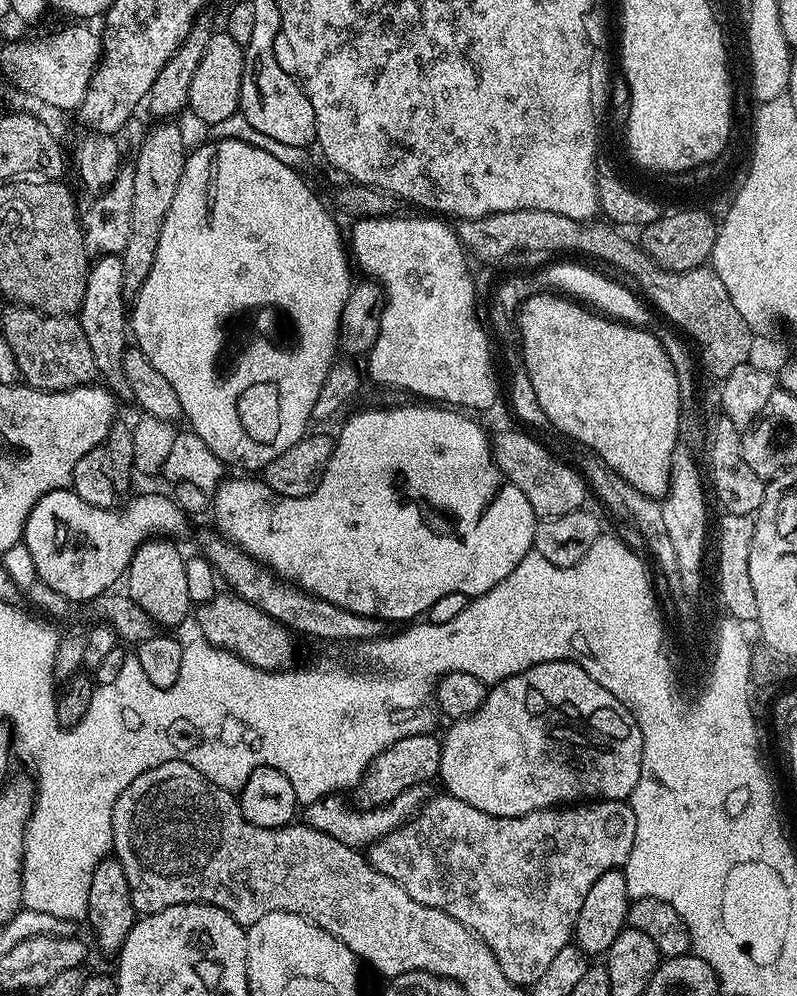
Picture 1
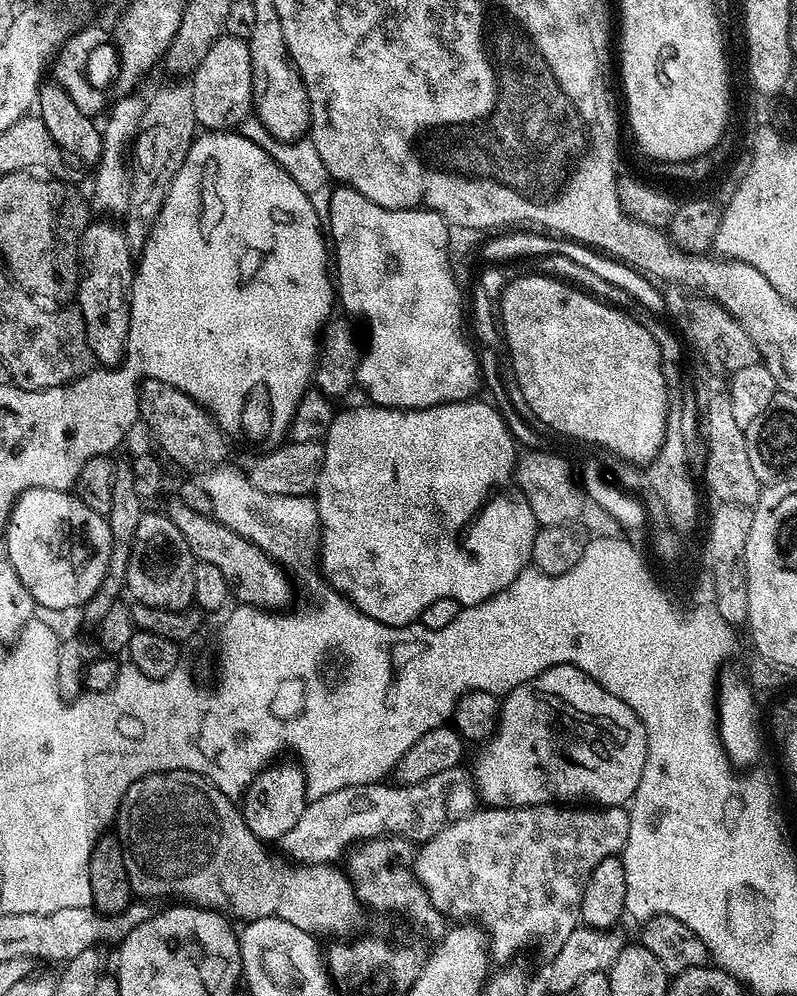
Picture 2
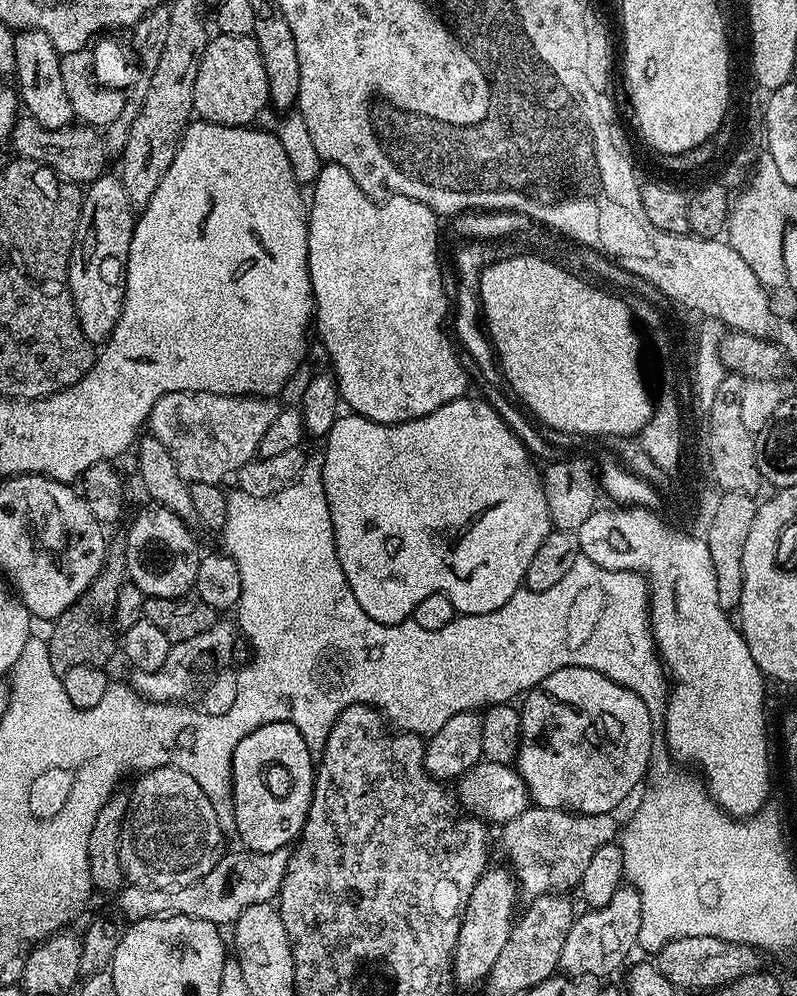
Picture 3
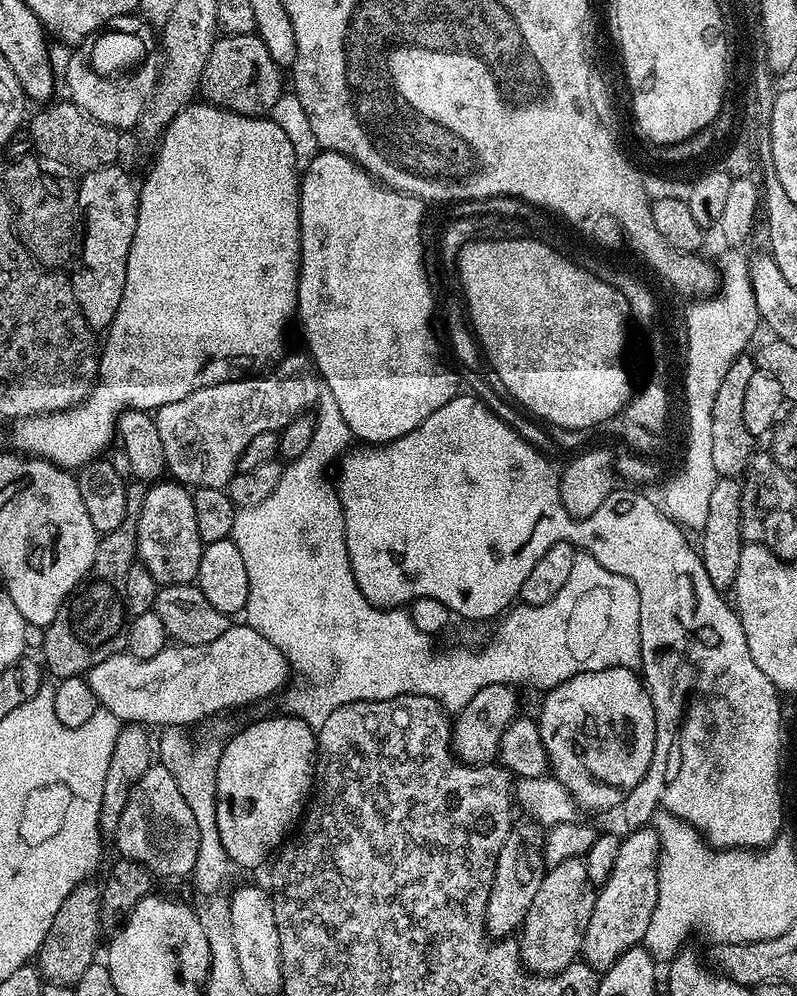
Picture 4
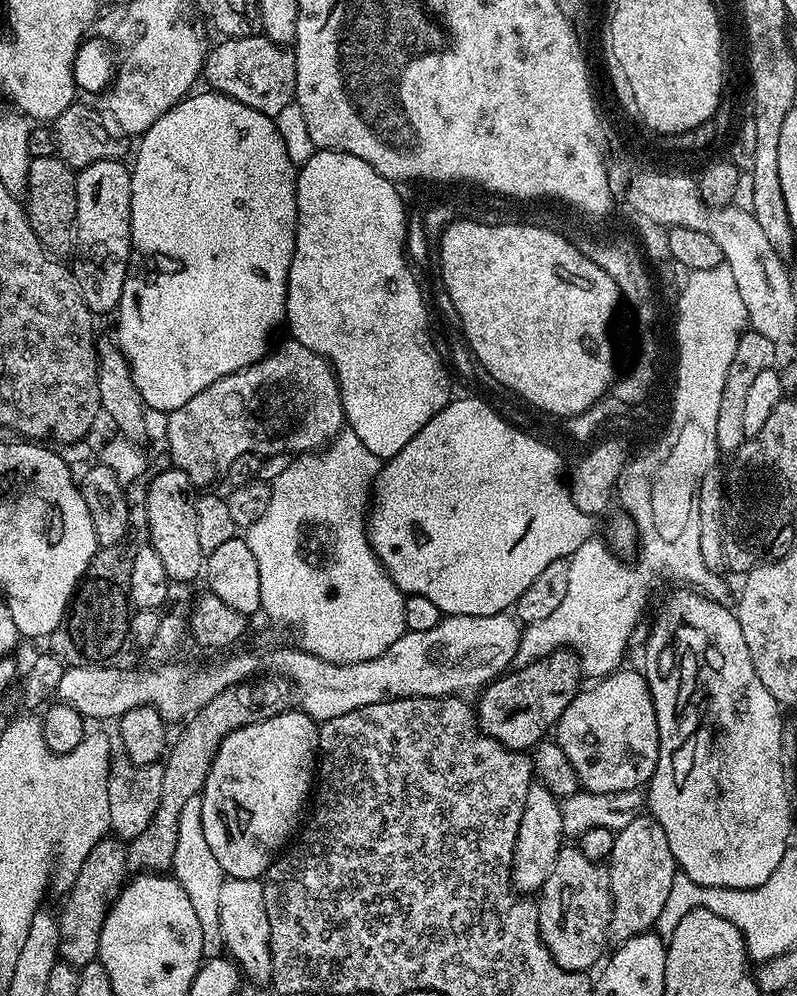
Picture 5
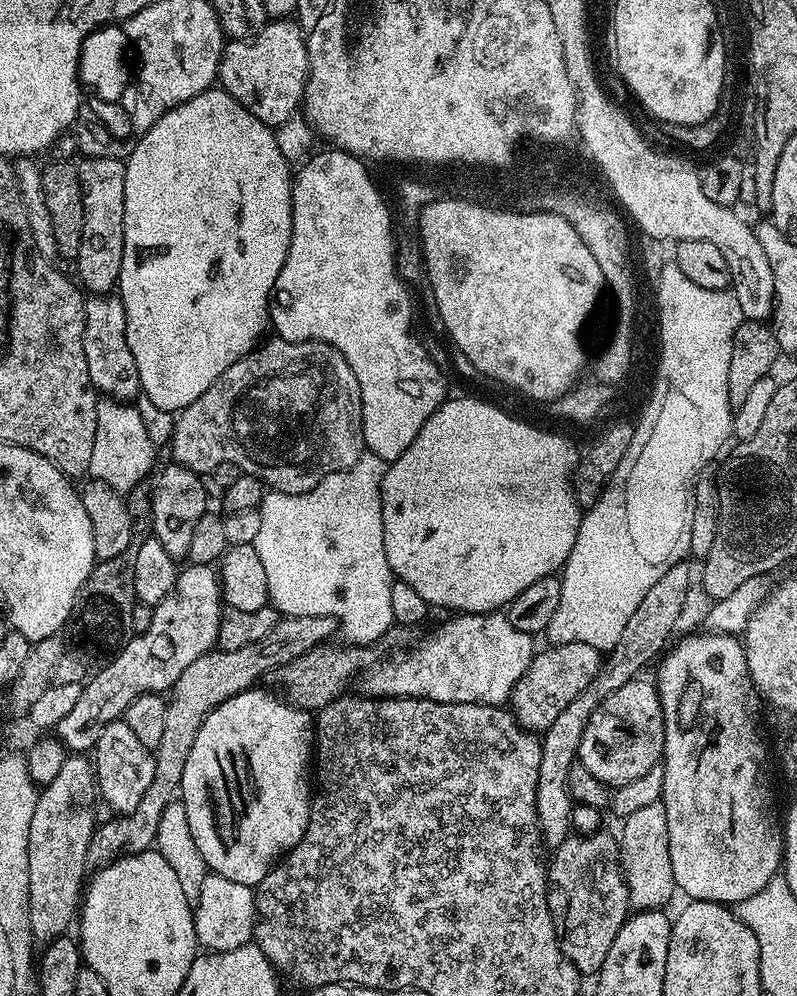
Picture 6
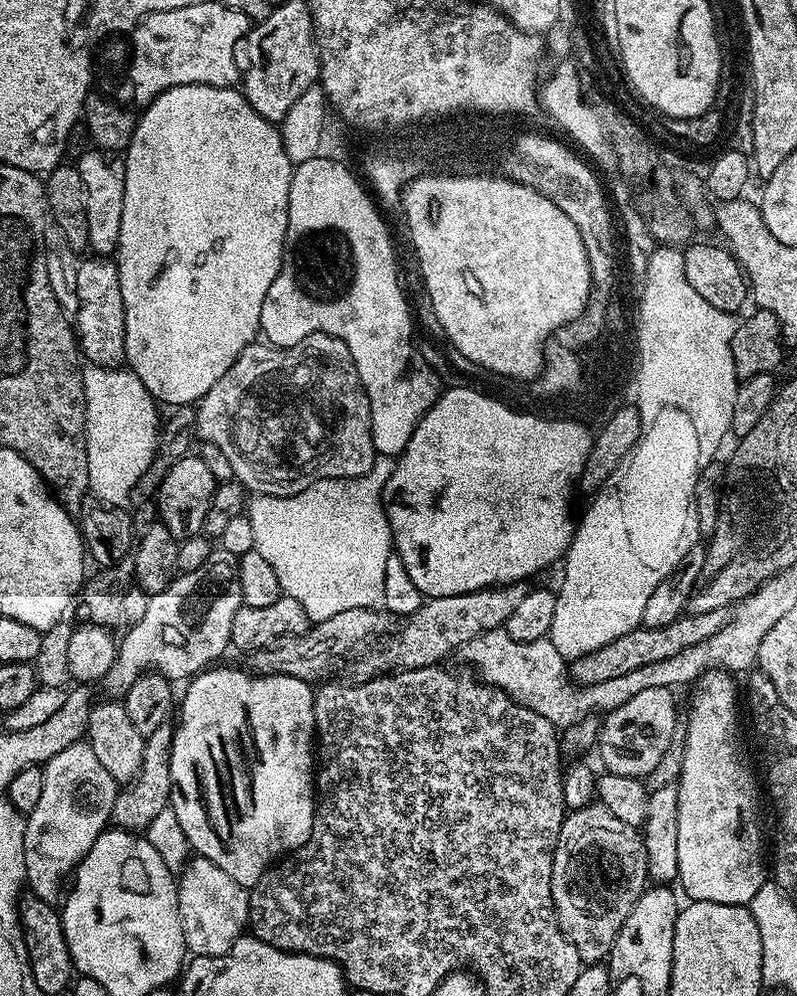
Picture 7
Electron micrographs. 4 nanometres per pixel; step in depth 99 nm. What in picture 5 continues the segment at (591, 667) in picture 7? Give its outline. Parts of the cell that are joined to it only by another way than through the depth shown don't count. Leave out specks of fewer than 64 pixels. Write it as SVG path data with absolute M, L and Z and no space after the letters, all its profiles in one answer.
M559 648L556 652L552 652L540 660L513 667L497 677L479 693L480 701L475 701L474 711L476 719L480 722L480 729L490 738L503 744L505 748L535 749L536 745L555 729L566 706L570 706L570 702L576 697L577 692L581 691L580 680L582 681L580 659L576 657L575 652L567 648Z

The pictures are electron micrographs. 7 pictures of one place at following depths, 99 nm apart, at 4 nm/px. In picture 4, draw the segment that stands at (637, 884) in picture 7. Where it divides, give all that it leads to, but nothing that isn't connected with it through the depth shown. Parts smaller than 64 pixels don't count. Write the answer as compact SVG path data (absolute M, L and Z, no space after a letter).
M573 858L551 865L544 873L542 886L519 929L520 960L529 973L551 976L577 963L584 950L584 935L596 905L597 885L590 882L583 859Z

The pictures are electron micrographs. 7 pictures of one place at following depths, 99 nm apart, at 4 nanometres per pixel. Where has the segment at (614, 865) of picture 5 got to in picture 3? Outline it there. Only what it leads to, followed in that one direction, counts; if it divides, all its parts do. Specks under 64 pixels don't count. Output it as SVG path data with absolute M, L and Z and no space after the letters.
M621 886L609 904L599 910L584 910L573 919L570 934L566 934L566 943L562 946L560 968L570 976L607 978L629 963L628 955L638 945L638 930L642 930L640 895L631 886Z

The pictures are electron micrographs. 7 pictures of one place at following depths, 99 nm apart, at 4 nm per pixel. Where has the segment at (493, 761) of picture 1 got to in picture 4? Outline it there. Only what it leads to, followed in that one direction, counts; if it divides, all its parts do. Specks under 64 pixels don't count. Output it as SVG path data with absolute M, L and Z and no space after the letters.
M631 668L583 672L543 693L538 723L551 775L569 791L581 809L616 808L642 782L654 758L656 719L643 679Z

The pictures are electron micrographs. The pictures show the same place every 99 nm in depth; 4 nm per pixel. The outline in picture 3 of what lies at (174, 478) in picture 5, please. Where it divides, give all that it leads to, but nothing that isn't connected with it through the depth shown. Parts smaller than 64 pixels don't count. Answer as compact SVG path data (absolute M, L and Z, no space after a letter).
M149 503L132 520L128 536L123 537L126 554L127 579L145 598L178 598L189 595L196 587L198 566L202 555L196 549L196 540L192 537L189 521L183 520L160 504Z

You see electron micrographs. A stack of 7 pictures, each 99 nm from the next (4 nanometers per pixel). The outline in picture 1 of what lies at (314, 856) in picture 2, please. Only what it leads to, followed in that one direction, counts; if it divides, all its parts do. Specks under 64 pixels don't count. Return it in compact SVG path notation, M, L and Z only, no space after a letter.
M423 785L411 787L388 805L375 805L373 808L356 807L357 809L338 798L339 795L333 794L307 805L302 816L309 827L330 834L332 838L338 839L344 845L358 850L367 847L375 840L380 840L386 833L392 832L405 823L425 803L424 791Z

